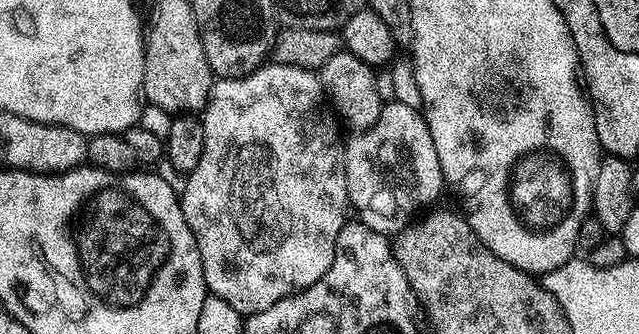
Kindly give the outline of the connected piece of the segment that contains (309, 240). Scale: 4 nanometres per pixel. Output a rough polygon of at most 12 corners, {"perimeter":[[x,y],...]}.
{"perimeter":[[321,79],[214,81],[181,211],[243,316],[319,280],[351,207]]}

